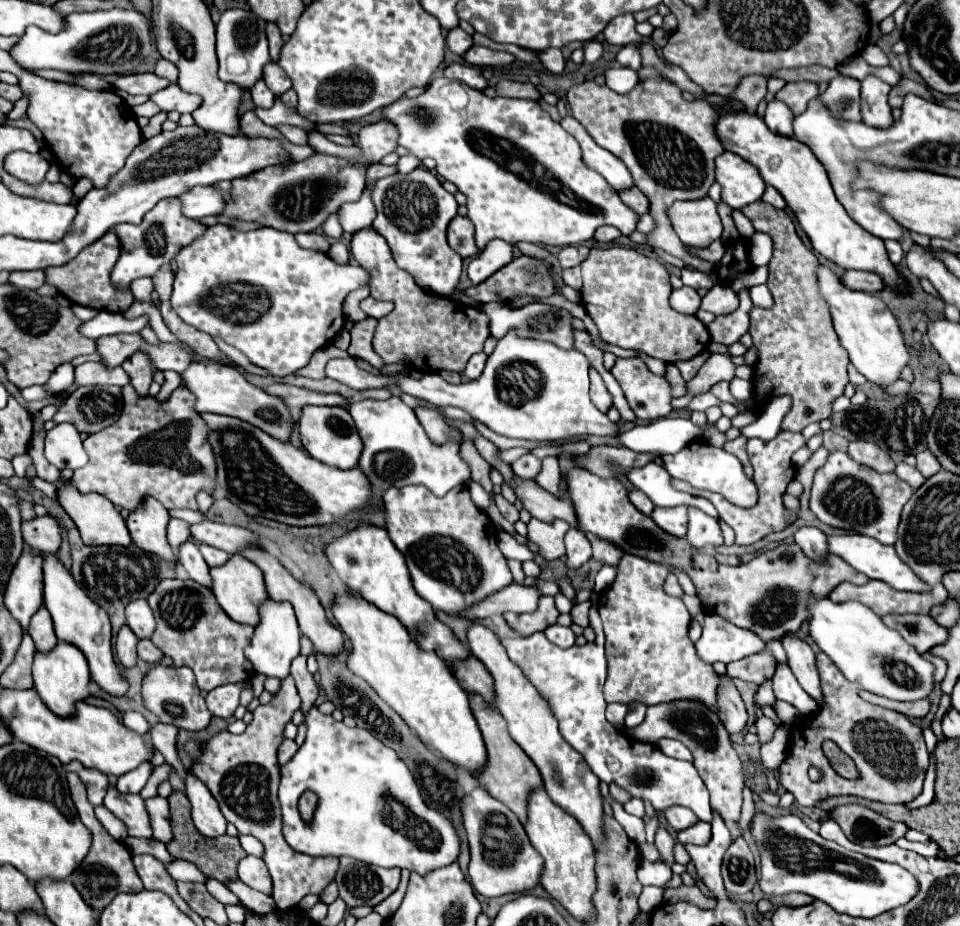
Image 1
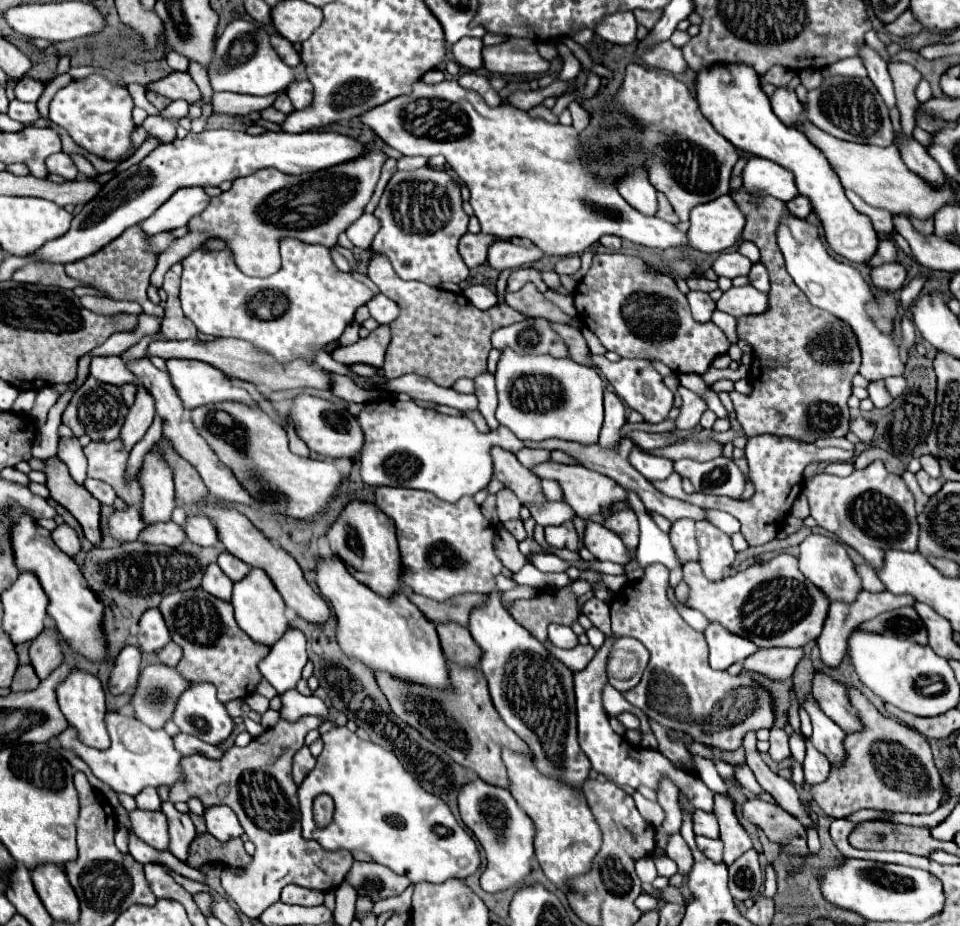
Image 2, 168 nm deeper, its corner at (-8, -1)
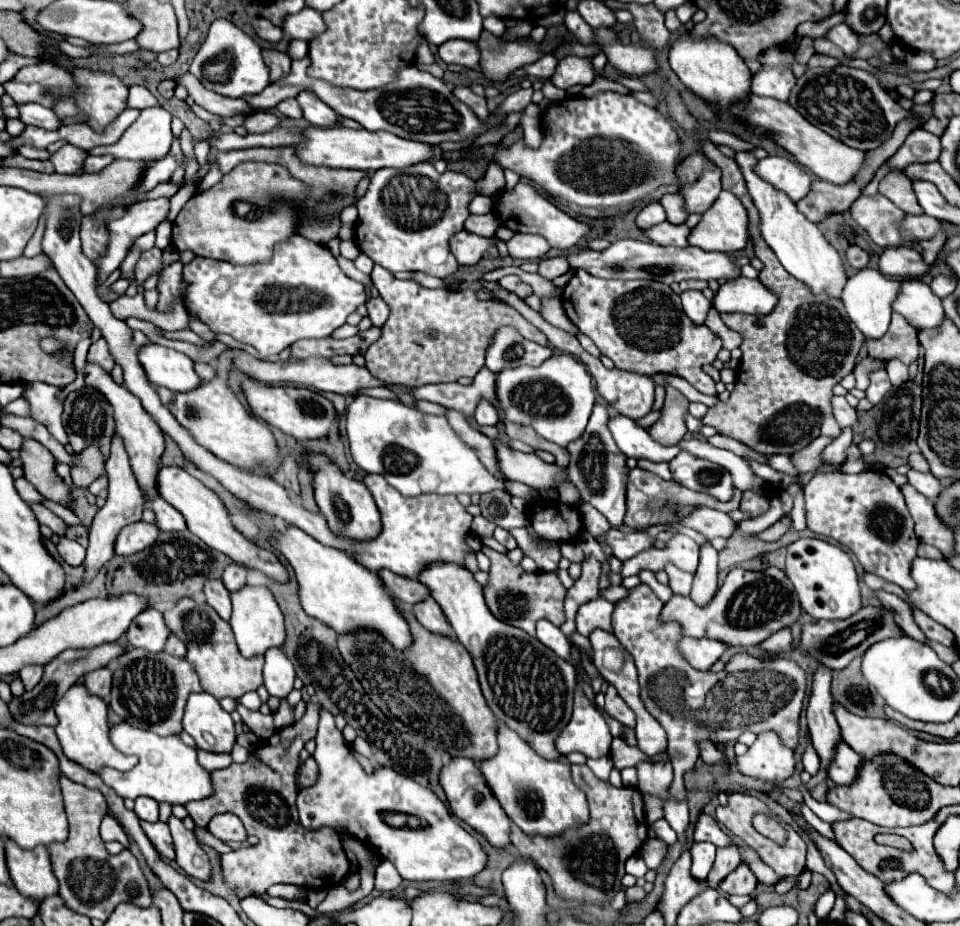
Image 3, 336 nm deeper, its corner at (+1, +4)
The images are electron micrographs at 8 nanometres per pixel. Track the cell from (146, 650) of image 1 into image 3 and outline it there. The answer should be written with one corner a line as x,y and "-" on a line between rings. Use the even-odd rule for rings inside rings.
169,635
163,651
169,653
169,655
173,655
173,657
185,657
185,651
187,651
187,649
183,647
183,643
181,643
175,635

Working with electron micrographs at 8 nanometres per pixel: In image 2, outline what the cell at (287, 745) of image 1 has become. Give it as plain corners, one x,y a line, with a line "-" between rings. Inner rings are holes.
304,746
300,752
294,756
294,782
300,786
302,780
308,776
308,772
316,766
316,758
310,754
308,746

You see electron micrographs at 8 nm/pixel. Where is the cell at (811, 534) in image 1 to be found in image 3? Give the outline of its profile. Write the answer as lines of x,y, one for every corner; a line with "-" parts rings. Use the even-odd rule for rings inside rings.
817,537
797,539
787,547
785,573
795,585
795,593
801,599
803,611
807,611
813,619
845,619
861,607
859,581
853,561
837,545
831,545

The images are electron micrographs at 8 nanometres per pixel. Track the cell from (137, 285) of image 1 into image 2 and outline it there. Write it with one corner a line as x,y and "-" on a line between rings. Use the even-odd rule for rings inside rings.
372,142
370,152
364,158
320,172
288,176
284,172
276,172
276,168
266,168
238,178
228,192
212,198
200,216
192,216
188,222
188,236
174,240
172,248
158,256
158,266
152,272
150,282
160,288
166,270
172,264
182,262
184,256
190,256
210,238
220,238
226,242
236,266
246,276
270,276
280,270
278,246
282,238
294,238
306,244
322,244
328,248
336,246
340,232
346,232
348,226
364,214
384,162
384,152

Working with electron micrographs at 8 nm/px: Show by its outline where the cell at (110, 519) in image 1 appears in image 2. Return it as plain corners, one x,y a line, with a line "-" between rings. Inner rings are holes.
52,456
44,460
44,474
46,474
46,486
50,490
50,496
62,504
82,526
84,536
96,544
100,542
100,504
98,500
80,484
76,484
66,468
66,464

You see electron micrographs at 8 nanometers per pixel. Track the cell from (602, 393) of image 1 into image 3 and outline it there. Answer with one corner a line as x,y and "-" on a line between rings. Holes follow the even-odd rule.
597,403
589,425
581,439
571,443
567,447
571,461
569,461
569,481
579,489
581,497
593,505
597,511
601,511
611,525
621,525
623,515
625,515
625,485
627,485
627,467
625,467
625,455
615,447
615,441
611,437
611,431
607,427
609,423
609,413
607,407

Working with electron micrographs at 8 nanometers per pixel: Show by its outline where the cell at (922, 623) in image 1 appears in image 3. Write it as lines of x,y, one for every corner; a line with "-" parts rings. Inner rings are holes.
867,605
867,607
861,607
855,615
847,617
847,619
835,619
835,621
821,619
817,623
805,625
803,637
801,637
801,649
807,651
815,661
825,663
831,669
843,669
843,667
847,667
847,663
851,659
861,657
863,651
867,651
867,647
871,647
879,639
899,637
899,635
905,635
905,633
895,623
895,617
889,609

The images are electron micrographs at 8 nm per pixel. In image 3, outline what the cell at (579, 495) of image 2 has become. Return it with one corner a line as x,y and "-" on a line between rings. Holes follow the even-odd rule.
495,443
499,451
499,467
503,467
503,475
509,481
521,481
535,489
559,489
561,483
567,481
567,469
557,463
545,463
535,453
521,453
505,443

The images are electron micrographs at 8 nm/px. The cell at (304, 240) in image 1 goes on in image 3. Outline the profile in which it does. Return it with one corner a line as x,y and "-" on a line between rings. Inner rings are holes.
337,257
337,263
339,263
341,271
343,271
347,277
351,277
351,279
355,279
355,281
359,281
359,283
365,283
366,286
372,286
370,276
361,273
361,271
357,271
357,267
353,265
353,261
349,261
349,259
345,259
345,257

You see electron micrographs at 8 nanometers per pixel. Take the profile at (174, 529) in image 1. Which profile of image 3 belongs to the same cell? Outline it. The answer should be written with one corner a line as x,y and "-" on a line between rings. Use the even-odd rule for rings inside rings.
145,521
131,523
131,525
123,527
123,531
119,533
119,537
115,541
115,551
117,551
117,555
133,555
135,551
141,551
141,549
149,547
151,543
155,543
159,533
161,531
155,523
145,523

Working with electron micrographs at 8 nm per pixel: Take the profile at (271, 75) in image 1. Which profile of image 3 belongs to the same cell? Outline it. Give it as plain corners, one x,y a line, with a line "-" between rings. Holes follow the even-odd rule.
301,91
297,95
297,103
301,105
303,117
317,127
329,127
335,123
337,113
331,111
331,107
327,107
313,91

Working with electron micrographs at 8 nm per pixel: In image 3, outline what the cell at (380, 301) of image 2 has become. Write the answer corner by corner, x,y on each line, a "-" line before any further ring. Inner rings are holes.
371,297
371,299
367,299
365,307
367,307
369,319
373,321
375,327
381,327
381,325
387,321
387,317
389,317
389,307
387,307
387,303
385,303
381,297

